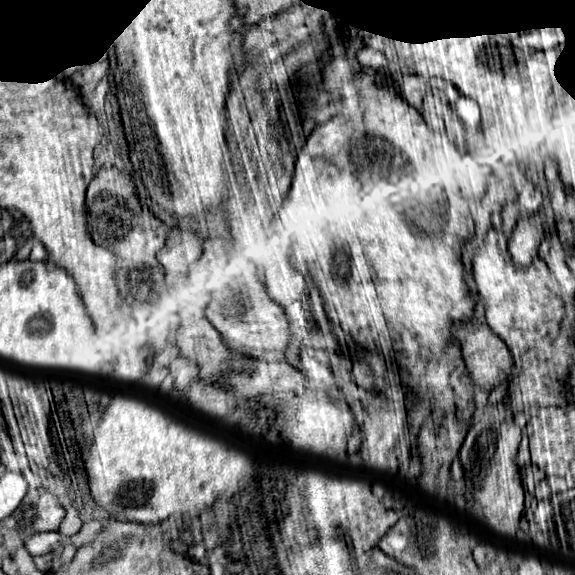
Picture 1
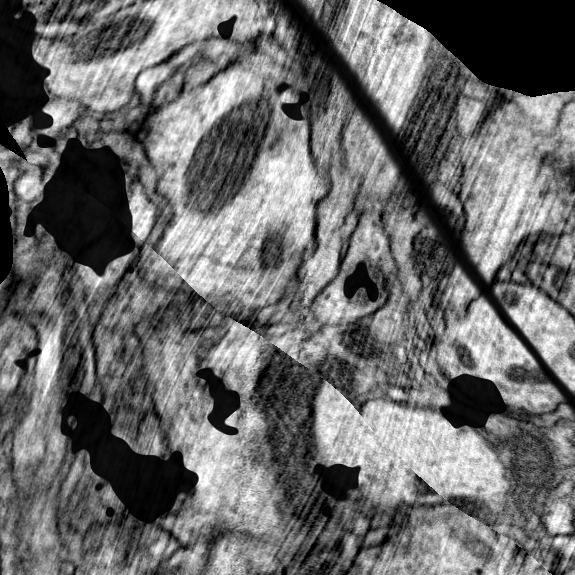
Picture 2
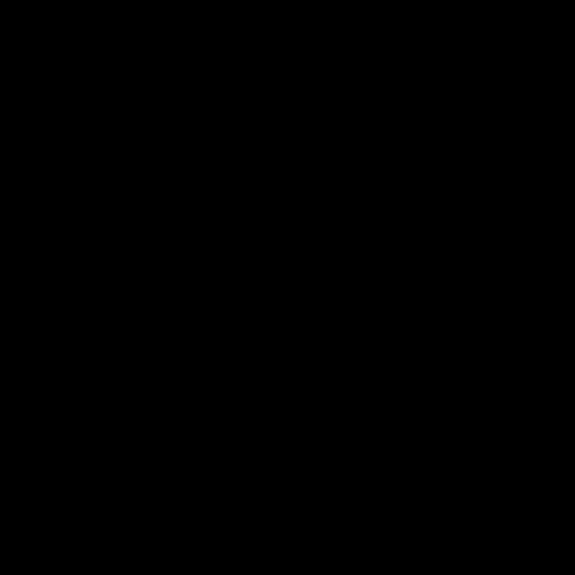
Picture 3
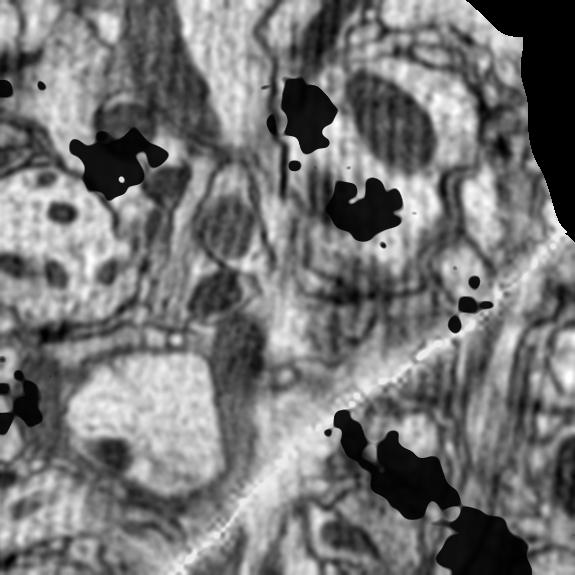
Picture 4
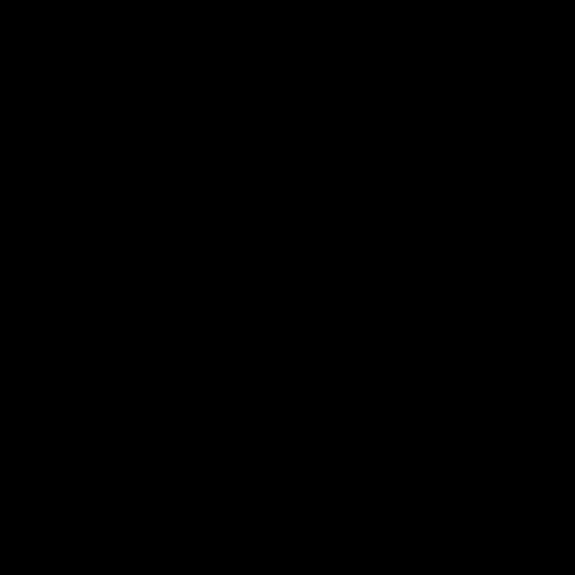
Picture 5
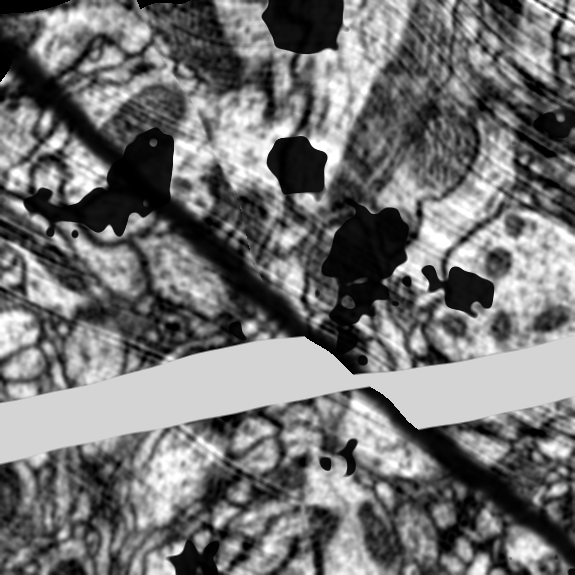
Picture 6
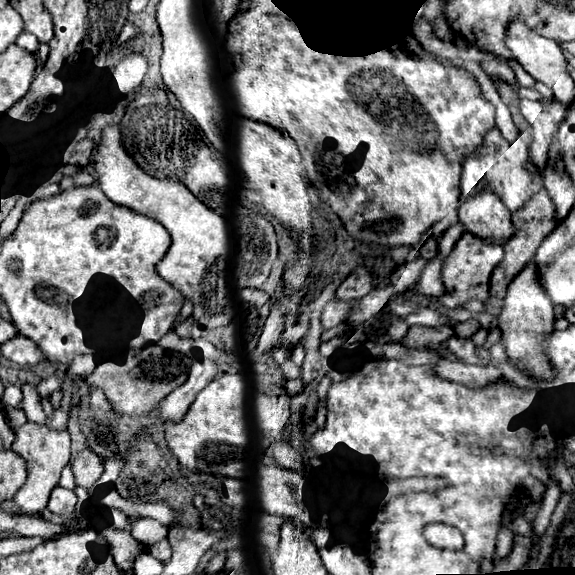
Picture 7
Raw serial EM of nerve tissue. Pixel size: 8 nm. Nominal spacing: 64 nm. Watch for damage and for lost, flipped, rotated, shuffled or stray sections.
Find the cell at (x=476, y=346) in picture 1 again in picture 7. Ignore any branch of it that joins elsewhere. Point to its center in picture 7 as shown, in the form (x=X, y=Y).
(x=484, y=215)

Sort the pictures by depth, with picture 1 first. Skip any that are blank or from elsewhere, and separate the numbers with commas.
1, 2, 4, 6, 7

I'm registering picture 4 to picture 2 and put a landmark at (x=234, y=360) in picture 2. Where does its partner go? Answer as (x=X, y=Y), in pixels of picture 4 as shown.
(x=288, y=354)

